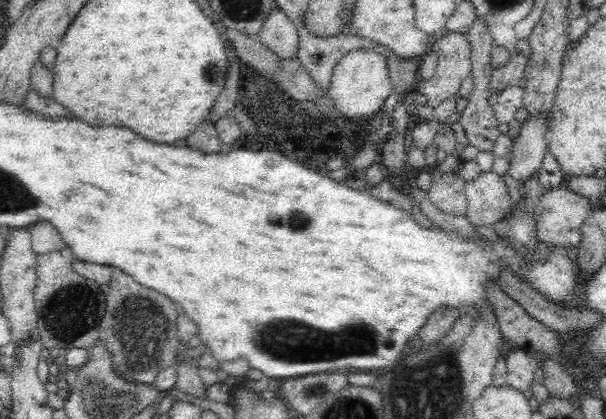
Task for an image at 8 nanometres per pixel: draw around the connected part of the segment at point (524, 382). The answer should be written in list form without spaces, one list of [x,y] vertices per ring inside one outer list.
[[[520,349],[509,351],[504,359],[507,363],[507,385],[521,392],[531,390],[535,373],[541,365],[540,360]]]

